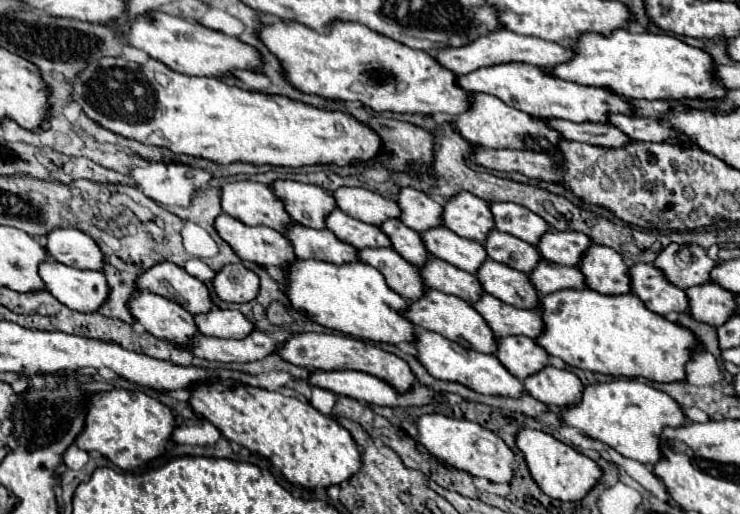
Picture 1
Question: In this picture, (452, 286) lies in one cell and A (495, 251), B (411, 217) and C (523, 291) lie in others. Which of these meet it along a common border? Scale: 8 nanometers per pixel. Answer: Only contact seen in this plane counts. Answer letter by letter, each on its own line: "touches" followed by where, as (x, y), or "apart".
A: apart
B: apart
C: touches (480, 282)

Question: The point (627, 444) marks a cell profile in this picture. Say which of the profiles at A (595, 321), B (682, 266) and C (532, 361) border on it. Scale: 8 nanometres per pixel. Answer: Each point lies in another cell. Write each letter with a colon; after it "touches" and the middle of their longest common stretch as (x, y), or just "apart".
A: touches (632, 377)
B: apart
C: apart

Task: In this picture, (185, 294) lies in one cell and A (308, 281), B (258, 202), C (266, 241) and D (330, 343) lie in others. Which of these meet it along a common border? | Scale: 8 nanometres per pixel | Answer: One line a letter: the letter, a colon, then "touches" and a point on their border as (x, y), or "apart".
A: apart
B: apart
C: apart
D: apart

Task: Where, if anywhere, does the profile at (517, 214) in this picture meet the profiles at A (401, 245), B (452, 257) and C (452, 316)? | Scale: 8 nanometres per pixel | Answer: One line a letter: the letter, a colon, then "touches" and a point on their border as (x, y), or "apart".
A: apart
B: apart
C: apart

